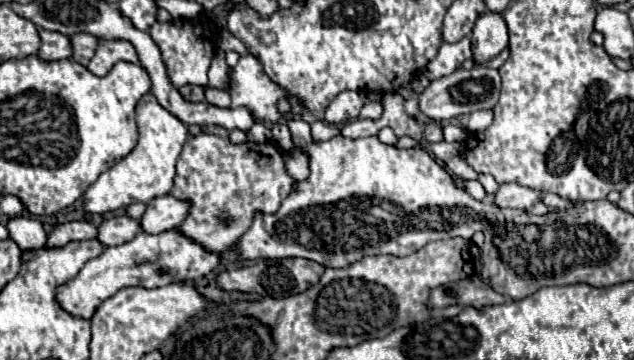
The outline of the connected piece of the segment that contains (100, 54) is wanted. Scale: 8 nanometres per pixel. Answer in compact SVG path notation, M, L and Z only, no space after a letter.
M100 40L94 58L88 64L88 70L96 76L106 76L108 70L116 64L116 62L138 62L138 54L134 50L134 46L126 40Z

